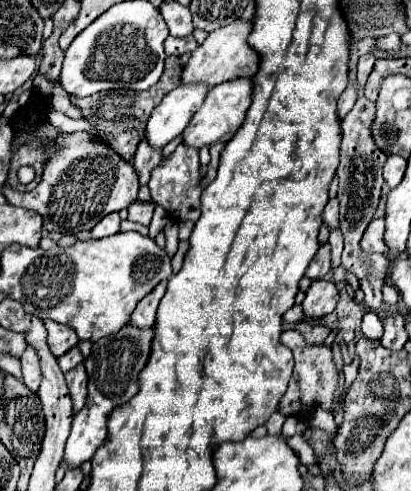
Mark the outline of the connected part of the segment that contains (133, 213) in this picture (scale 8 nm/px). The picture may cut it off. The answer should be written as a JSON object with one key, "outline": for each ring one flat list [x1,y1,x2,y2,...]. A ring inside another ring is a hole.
{"outline":[[136,201,136,203,132,203,128,207,128,219,136,221,136,223,142,223,146,227,152,221,152,213,154,213,154,205,152,203,140,203,140,201]]}

